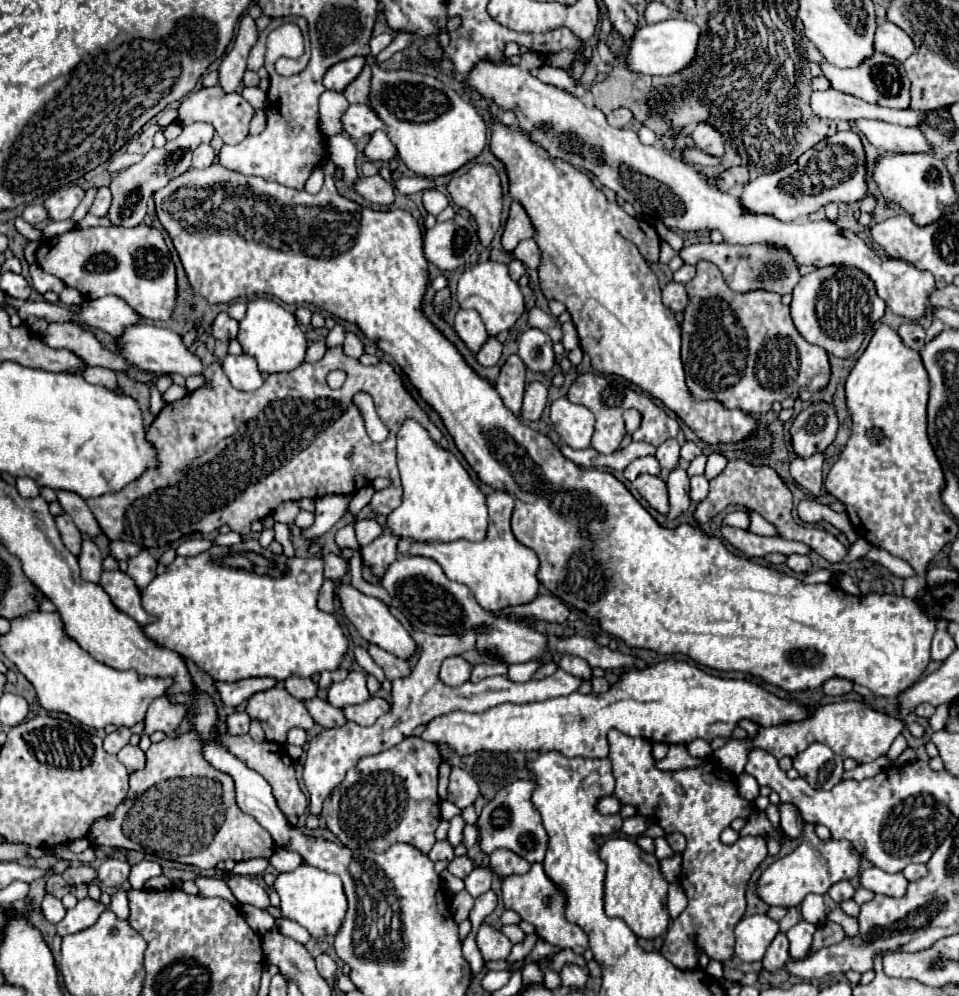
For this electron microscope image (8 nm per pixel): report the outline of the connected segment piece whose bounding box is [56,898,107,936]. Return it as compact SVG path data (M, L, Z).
M84 898L76 904L76 908L68 910L64 920L56 924L56 932L60 936L66 936L66 934L74 934L74 932L80 932L80 930L86 930L90 926L96 924L96 920L100 918L100 914L106 910L107 906L96 900L90 900L90 898Z

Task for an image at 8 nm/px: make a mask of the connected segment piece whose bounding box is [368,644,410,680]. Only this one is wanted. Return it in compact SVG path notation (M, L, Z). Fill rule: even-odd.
M370 644L368 646L368 654L374 658L374 662L386 672L386 678L388 680L394 680L394 678L402 678L402 676L408 676L410 674L410 666L406 660L398 658L398 656L392 656L390 652L378 648L376 644Z

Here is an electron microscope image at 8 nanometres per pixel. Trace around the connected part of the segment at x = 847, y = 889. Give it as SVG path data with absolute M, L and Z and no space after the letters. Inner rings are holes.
M842 880L842 882L836 882L836 884L828 890L828 894L830 894L830 898L832 898L836 904L840 904L840 902L850 900L850 898L854 896L854 888L852 888L852 884L850 884L848 880Z

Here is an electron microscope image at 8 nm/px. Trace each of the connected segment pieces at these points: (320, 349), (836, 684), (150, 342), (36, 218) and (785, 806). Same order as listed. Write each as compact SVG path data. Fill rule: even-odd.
M312 342L308 352L306 352L306 360L308 362L318 362L326 352L326 344L324 342Z
M830 678L828 682L822 684L822 690L824 690L824 694L830 694L830 696L842 696L842 694L848 694L852 690L852 686L844 678Z
M132 324L132 326L124 328L122 336L118 336L116 342L120 346L118 354L130 366L136 366L144 372L154 372L158 376L174 374L174 372L182 374L182 376L192 376L192 374L202 374L204 372L202 362L192 352L188 352L188 348L182 344L180 336L172 330L150 326L150 324Z
M26 206L22 218L24 218L26 222L30 222L30 224L36 226L36 224L42 224L42 222L48 218L48 212L46 212L44 206Z
M782 802L778 808L780 808L780 828L788 838L792 840L798 838L802 834L802 820L798 808L790 802Z

